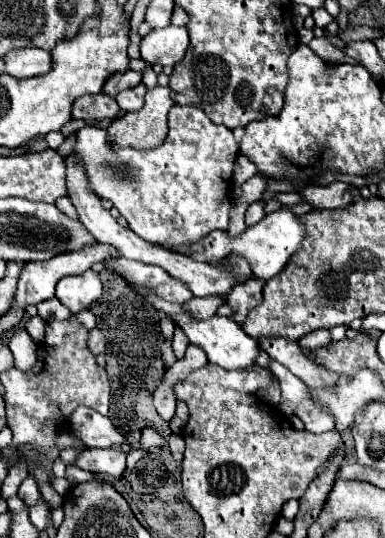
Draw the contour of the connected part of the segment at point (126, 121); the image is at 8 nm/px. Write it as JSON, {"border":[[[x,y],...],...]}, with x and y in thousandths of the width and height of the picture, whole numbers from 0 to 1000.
{"border":[[[405,160],[379,171],[379,193],[358,208],[322,212],[281,234],[286,271],[338,271],[353,279],[405,275],[436,249],[436,204],[452,197],[447,167]]]}

